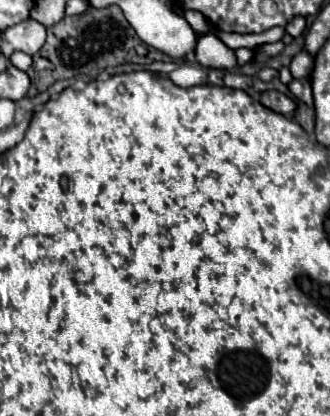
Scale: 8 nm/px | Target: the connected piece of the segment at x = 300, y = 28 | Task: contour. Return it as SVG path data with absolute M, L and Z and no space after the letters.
M295 17L293 21L287 23L285 31L291 35L291 37L299 37L303 31L305 31L305 17Z

